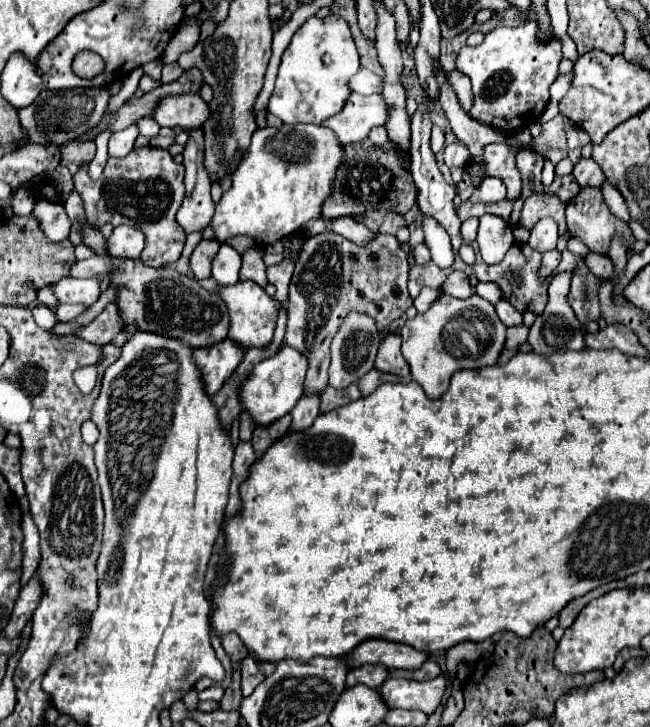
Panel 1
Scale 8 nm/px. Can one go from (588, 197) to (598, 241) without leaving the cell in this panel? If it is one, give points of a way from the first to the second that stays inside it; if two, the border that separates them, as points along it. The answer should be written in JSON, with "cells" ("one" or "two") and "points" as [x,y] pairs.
{"cells":"one","points":[[594,209],[595,229]]}

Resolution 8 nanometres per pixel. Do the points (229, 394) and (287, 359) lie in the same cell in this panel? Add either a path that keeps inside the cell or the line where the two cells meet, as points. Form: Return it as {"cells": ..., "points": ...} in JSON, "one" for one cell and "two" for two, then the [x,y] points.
{"cells":"two","points":[[243,412],[241,401],[239,400],[239,386],[241,382],[247,379],[254,365],[274,356],[280,350],[280,347],[284,345]]}

